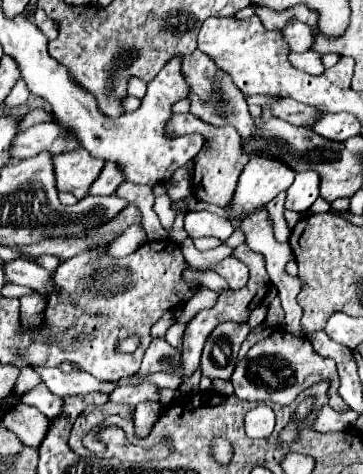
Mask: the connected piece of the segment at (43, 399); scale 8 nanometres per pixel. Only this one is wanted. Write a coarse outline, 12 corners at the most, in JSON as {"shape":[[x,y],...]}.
{"shape":[[43,382],[21,396],[47,418],[61,414],[63,400]]}

